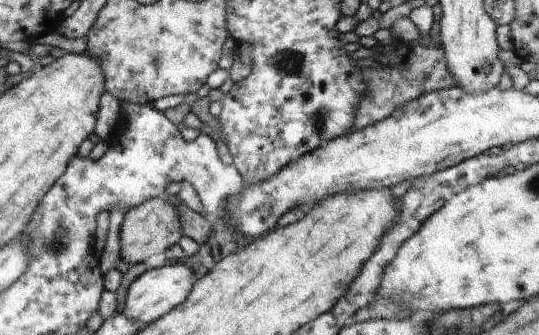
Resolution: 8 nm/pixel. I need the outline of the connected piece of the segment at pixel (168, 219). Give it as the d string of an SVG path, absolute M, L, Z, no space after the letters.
M163 196L143 201L135 208L130 208L123 214L120 226L120 256L130 266L142 264L151 255L164 253L171 245L178 243L183 236L179 219L181 210L176 208L171 197Z

